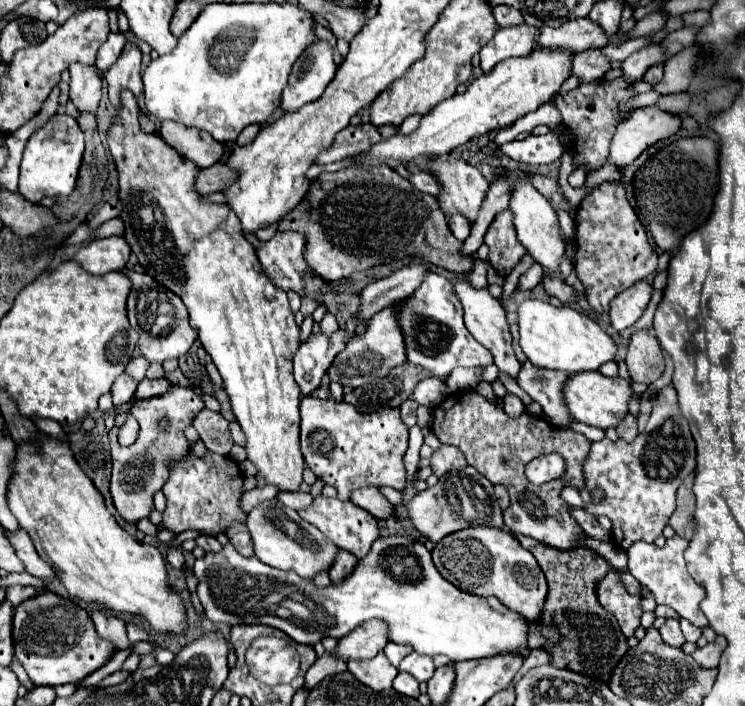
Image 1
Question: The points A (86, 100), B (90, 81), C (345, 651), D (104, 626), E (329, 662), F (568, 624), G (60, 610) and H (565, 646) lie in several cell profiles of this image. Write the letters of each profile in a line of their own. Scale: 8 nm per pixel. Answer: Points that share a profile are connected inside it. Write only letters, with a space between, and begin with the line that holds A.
A B
C
D
E
F H
G

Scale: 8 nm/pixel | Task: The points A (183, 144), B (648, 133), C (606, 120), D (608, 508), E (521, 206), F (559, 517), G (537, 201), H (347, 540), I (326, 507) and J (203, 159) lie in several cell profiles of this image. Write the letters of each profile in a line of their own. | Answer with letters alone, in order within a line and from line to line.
A J
B
C
D
E G
F
H I

